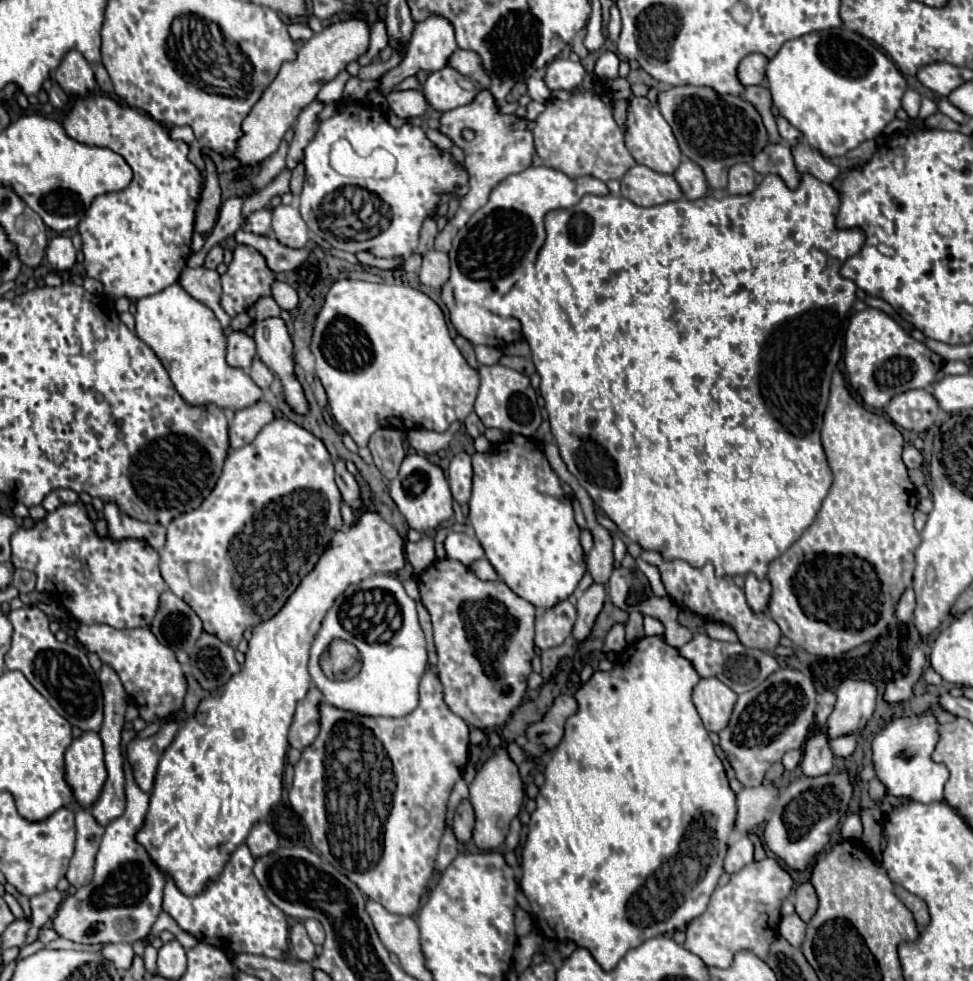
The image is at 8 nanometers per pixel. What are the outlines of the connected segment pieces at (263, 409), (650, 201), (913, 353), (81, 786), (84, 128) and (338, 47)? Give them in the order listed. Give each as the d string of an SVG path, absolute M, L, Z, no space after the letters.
M264 400L256 402L254 406L248 406L244 410L238 410L234 414L230 428L228 428L230 450L236 450L236 448L250 444L256 438L256 434L264 428L264 424L268 424L272 420L274 420L272 406Z
M642 164L630 168L620 180L622 196L630 198L638 206L658 206L680 200L682 188L670 174L654 172Z
M866 308L852 316L846 330L844 364L852 388L870 408L882 408L896 394L914 388L928 388L934 382L936 372L942 368L938 354L908 336L898 322L876 308Z
M84 732L74 738L66 750L66 780L74 790L76 804L92 806L106 780L104 746L96 732Z
M92 94L92 96L84 96L82 100L76 100L70 112L66 114L62 128L76 142L98 148L110 148L112 152L120 154L134 172L128 188L120 192L96 196L90 208L86 210L84 218L78 222L78 232L84 242L82 252L84 252L84 266L88 276L100 280L104 284L106 294L116 298L126 296L130 300L156 294L166 286L178 282L178 276L186 266L190 254L196 206L204 190L202 172L188 160L190 146L184 140L170 138L170 130L152 116L148 116L146 112L132 106L124 106L104 94L98 96Z
M350 18L346 22L338 22L324 28L320 34L304 42L296 52L296 60L282 64L278 76L272 80L272 84L264 90L260 100L252 106L252 110L244 118L242 136L236 140L232 152L232 156L240 162L240 166L254 168L260 166L266 158L270 158L278 150L286 130L294 126L298 112L316 98L324 82L334 80L350 60L356 60L368 50L368 40L370 40L368 24L362 18Z

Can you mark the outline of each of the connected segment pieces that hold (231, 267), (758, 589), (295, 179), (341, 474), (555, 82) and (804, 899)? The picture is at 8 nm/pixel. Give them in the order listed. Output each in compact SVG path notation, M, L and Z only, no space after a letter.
M236 246L234 250L234 258L228 264L226 274L222 276L222 298L220 298L220 306L224 308L224 312L228 316L236 316L240 312L246 312L250 306L254 306L260 298L270 296L272 294L272 284L276 280L276 274L268 268L264 256L252 248L252 246Z
M748 574L744 592L746 592L746 600L752 610L756 610L756 612L768 610L768 598L770 598L770 582L768 580L758 580L754 574Z
M298 164L294 170L292 170L292 178L290 178L290 192L294 198L298 198L300 190L302 190L302 182L304 182L304 166Z
M336 458L334 462L334 468L336 468L336 484L342 492L342 498L346 500L346 504L350 504L352 508L360 508L362 506L362 500L360 500L360 488L354 480L354 476L346 470L346 462L342 458Z
M556 58L548 64L544 82L550 90L570 90L578 86L586 76L586 70L580 62L572 62L568 58Z
M804 882L796 888L796 896L794 896L794 906L796 906L796 914L804 920L810 922L810 918L814 916L816 908L818 908L818 896L816 890L810 882Z

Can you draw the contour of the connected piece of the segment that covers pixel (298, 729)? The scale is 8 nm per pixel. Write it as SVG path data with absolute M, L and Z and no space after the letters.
M312 688L306 698L298 704L294 722L290 726L288 742L292 748L306 748L314 738L318 736L318 702L322 700L322 694L318 688Z

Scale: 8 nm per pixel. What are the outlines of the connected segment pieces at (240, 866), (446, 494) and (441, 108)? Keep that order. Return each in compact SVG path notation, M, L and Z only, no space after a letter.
M240 844L226 862L224 870L216 880L212 880L204 892L196 896L186 896L178 890L178 886L168 876L164 886L164 902L162 910L166 910L182 930L190 932L196 940L204 944L218 946L224 952L234 954L256 954L274 960L288 960L288 922L286 914L278 910L266 894L262 894L262 886L252 874L254 856L250 854L246 844Z
M410 454L404 458L398 476L392 480L390 496L396 502L396 506L400 508L400 512L404 514L408 526L418 532L430 532L430 530L438 528L444 520L448 520L454 514L452 512L452 494L450 494L450 486L446 482L444 472L438 466L430 464L426 460L426 456L422 456L422 454Z
M450 66L430 74L426 86L422 86L428 104L438 112L448 112L474 102L480 90L482 88L476 82L458 74L456 70L450 70Z

